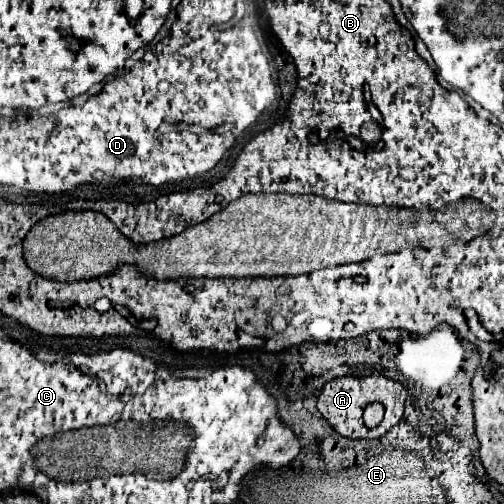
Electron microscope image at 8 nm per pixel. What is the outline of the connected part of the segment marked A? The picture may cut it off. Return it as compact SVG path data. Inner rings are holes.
M343 376L343 378L335 378L331 382L327 382L317 398L317 408L323 414L323 418L343 436L347 438L381 438L385 432L389 432L403 416L403 404L405 404L407 392L405 388L395 382L389 380L385 376L367 376L367 378L353 378L353 376ZM371 402L383 402L385 406L385 418L377 428L367 428L363 424L363 410L367 404Z

